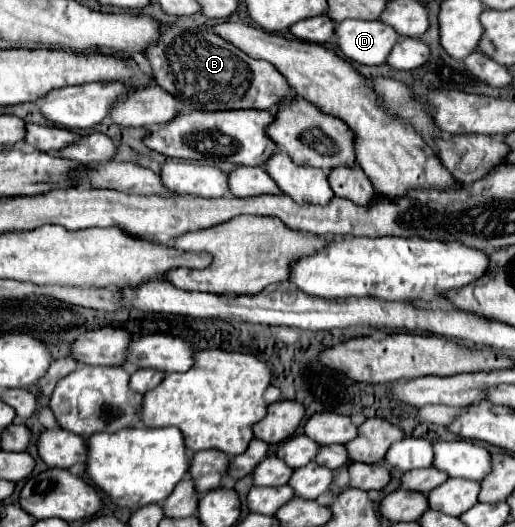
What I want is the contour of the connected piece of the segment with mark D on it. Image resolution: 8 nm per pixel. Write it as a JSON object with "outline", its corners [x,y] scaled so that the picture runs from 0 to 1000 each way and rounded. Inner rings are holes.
{"outline":[[[672,36],[652,47],[656,85],[664,101],[703,123],[742,123],[757,104],[757,93],[777,74],[746,40],[695,40]]]}

